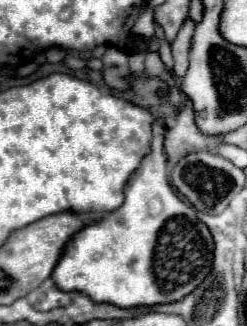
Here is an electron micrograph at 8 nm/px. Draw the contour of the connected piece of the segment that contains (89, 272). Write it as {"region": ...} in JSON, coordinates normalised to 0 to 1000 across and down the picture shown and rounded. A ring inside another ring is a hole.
{"region":[[[623,377],[615,463],[575,506],[526,537],[502,580],[502,623],[470,647],[421,660],[397,678],[340,690],[340,702],[291,721],[291,739],[259,752],[259,776],[211,831],[211,862],[251,893],[348,899],[389,929],[462,929],[478,942],[640,936],[696,929],[785,893],[858,825],[866,739],[842,696],[802,672],[794,641],[737,617],[680,555],[680,494],[664,475],[664,383]]]}

